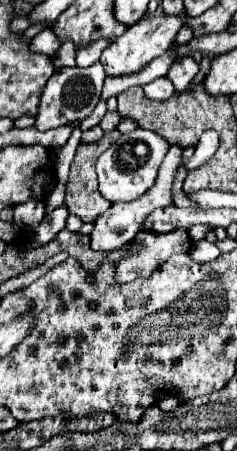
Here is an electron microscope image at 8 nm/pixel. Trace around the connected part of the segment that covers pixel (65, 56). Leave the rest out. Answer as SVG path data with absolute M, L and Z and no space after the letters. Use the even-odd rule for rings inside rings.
M69 39L65 41L58 49L58 53L52 57L52 61L54 61L56 69L76 66L76 53L73 42Z

